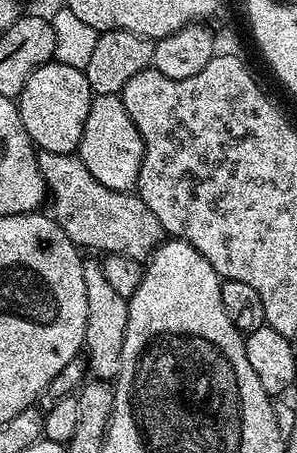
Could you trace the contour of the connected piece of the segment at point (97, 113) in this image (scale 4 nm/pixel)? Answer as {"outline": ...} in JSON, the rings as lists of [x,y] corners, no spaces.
{"outline":[[[95,94],[92,97],[77,153],[85,168],[93,172],[93,180],[105,184],[105,188],[131,192],[138,187],[143,163],[143,141],[141,132],[137,132],[137,124],[133,124],[133,116],[125,112],[120,95]]]}

